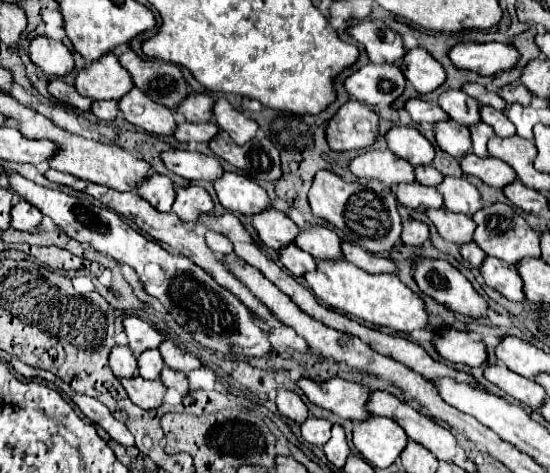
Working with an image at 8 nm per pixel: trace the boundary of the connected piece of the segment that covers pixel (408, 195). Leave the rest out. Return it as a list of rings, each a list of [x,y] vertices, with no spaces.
[[[417,180],[415,182],[401,182],[395,188],[395,196],[403,206],[413,208],[413,210],[423,210],[423,212],[431,206],[441,206],[443,204],[441,194],[435,188],[423,186]]]

